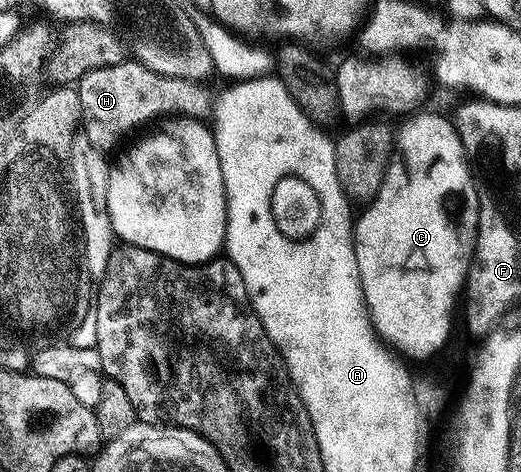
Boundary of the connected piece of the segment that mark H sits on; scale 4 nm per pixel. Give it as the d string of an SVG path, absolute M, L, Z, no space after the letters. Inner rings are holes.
M128 59L118 65L104 66L94 70L86 83L77 80L76 90L80 99L80 109L86 107L84 127L90 127L90 139L98 143L98 147L108 147L114 151L110 143L116 147L124 137L122 131L129 127L131 131L139 128L139 123L158 115L192 118L198 122L205 120L204 87L201 84L186 82L180 78L168 78L158 75L155 71L146 75L146 67L141 63Z

